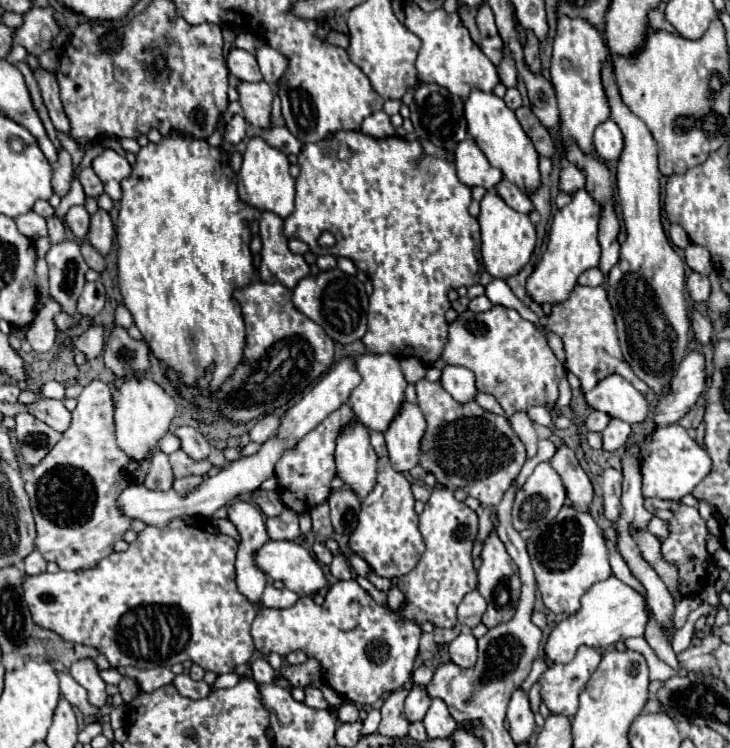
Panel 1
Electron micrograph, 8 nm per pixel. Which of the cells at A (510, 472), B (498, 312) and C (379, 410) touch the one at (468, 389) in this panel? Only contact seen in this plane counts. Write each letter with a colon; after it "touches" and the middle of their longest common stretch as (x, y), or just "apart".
A: touches (452, 396)
B: touches (469, 370)
C: apart

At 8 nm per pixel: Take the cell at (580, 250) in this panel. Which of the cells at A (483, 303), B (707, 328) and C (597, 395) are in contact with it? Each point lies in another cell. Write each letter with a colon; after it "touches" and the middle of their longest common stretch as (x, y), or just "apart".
A: apart
B: apart
C: apart

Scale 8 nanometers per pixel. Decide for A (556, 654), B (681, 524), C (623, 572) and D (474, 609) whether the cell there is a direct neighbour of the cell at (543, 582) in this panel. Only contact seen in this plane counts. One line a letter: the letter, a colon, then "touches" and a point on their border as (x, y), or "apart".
A: touches (585, 592)
B: apart
C: touches (608, 556)
D: apart

